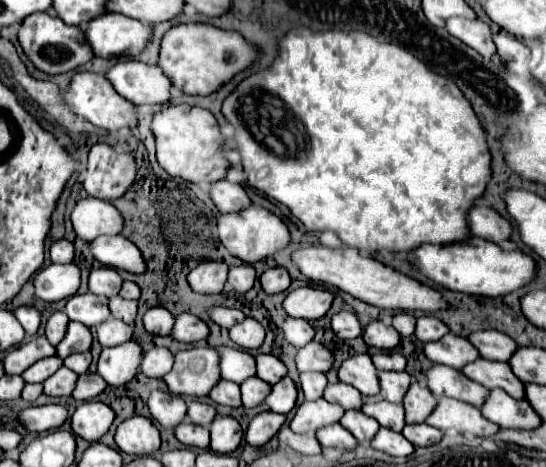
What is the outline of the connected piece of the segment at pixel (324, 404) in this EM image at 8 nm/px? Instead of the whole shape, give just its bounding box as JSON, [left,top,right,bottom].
[291,398,345,434]

